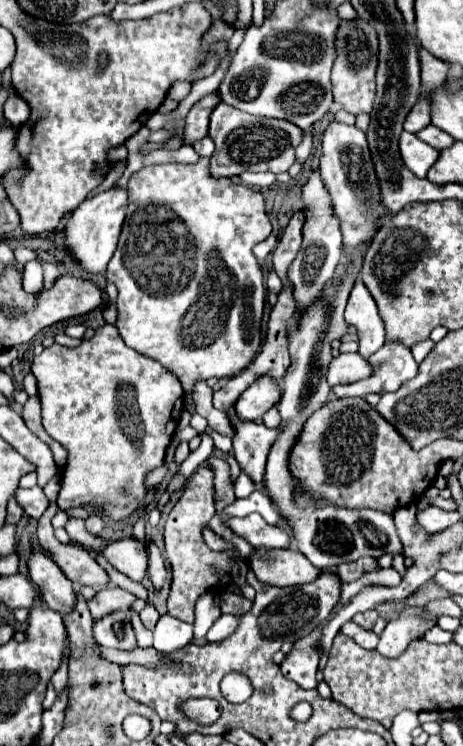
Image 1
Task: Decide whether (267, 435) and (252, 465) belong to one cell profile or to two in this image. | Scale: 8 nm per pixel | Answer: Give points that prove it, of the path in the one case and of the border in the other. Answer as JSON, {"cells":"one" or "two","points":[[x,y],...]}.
{"cells":"one","points":[[255,463]]}

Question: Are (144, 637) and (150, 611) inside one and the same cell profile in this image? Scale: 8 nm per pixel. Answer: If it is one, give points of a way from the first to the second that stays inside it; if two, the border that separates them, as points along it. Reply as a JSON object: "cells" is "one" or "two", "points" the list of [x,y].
{"cells":"two","points":[[140,614],[140,620],[142,621],[142,624],[148,630],[153,631]]}

